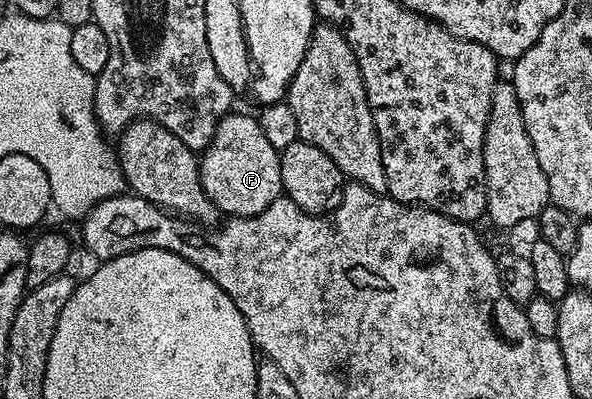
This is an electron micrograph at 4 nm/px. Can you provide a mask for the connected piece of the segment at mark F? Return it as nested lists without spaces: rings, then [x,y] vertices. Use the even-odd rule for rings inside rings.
[[[238,111],[227,112],[198,161],[204,194],[208,194],[219,213],[227,217],[255,216],[268,210],[274,199],[283,195],[279,149],[274,148],[264,130],[260,130],[257,115],[245,116]]]

